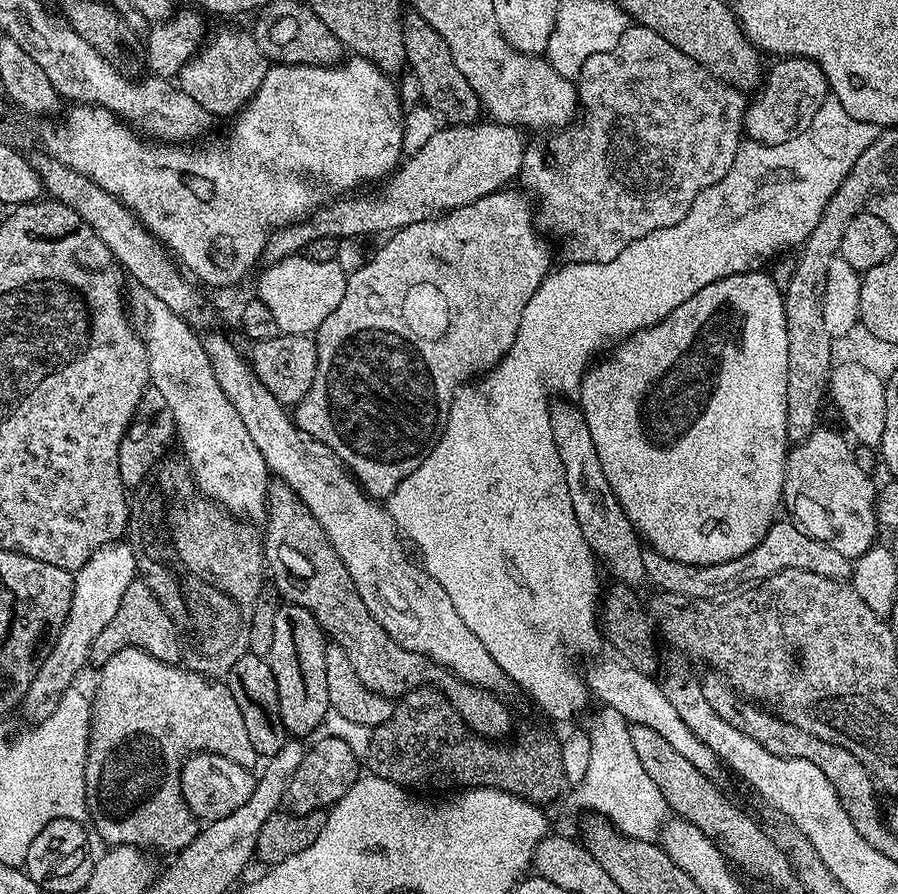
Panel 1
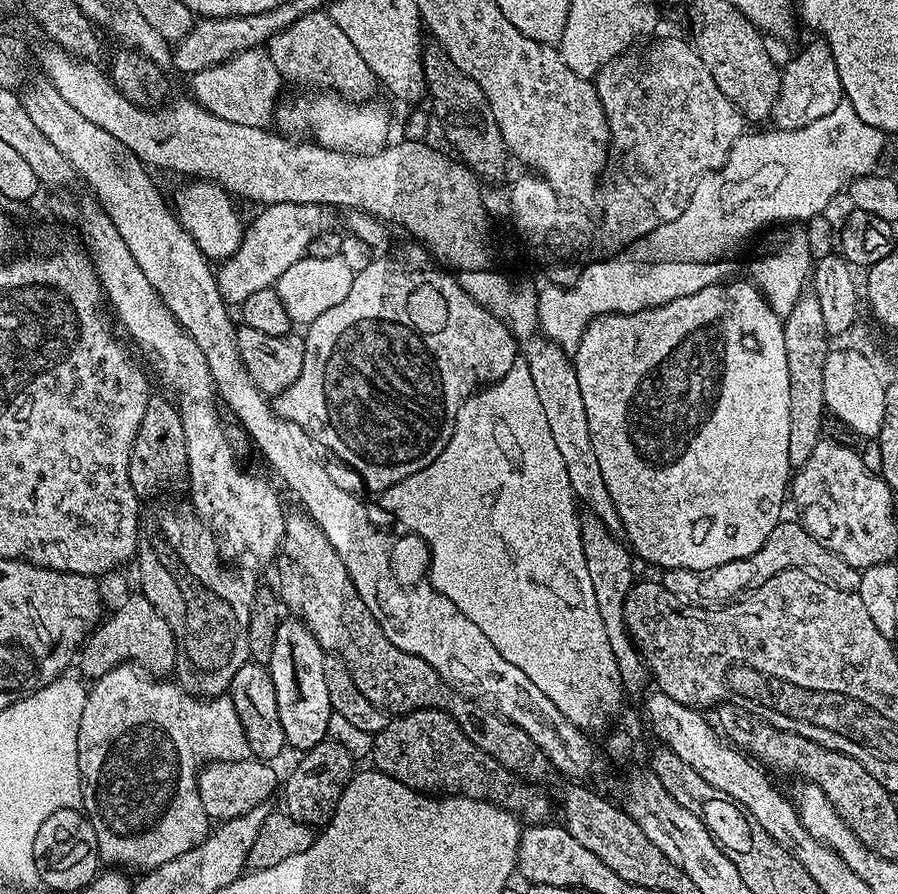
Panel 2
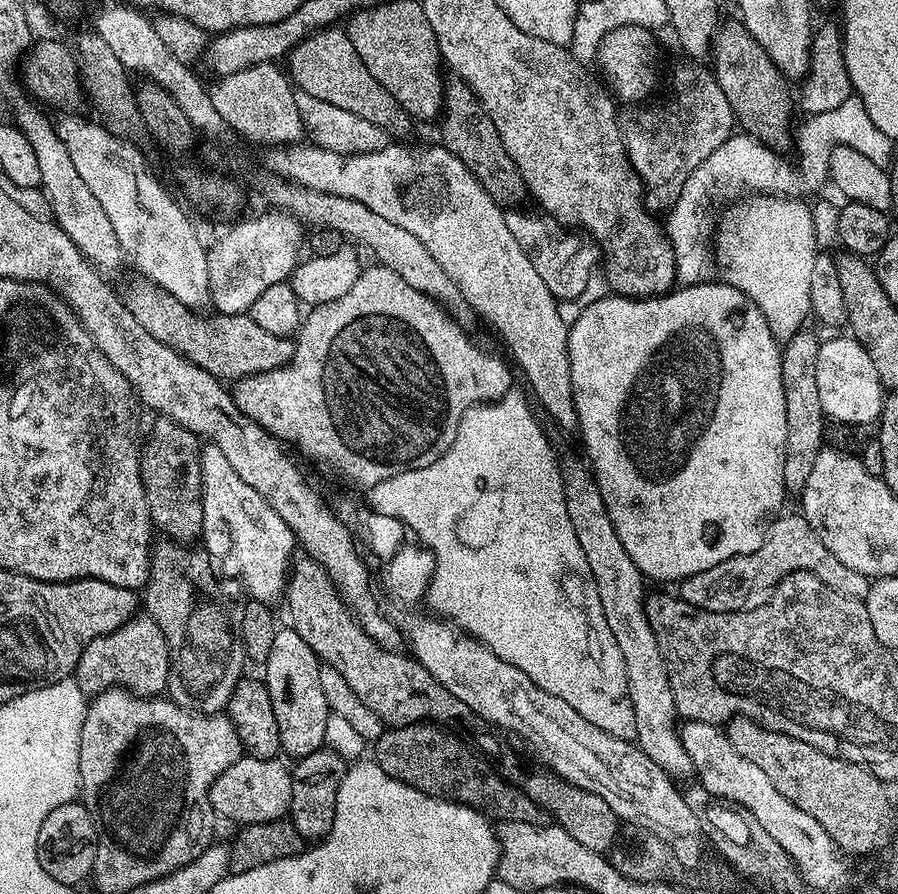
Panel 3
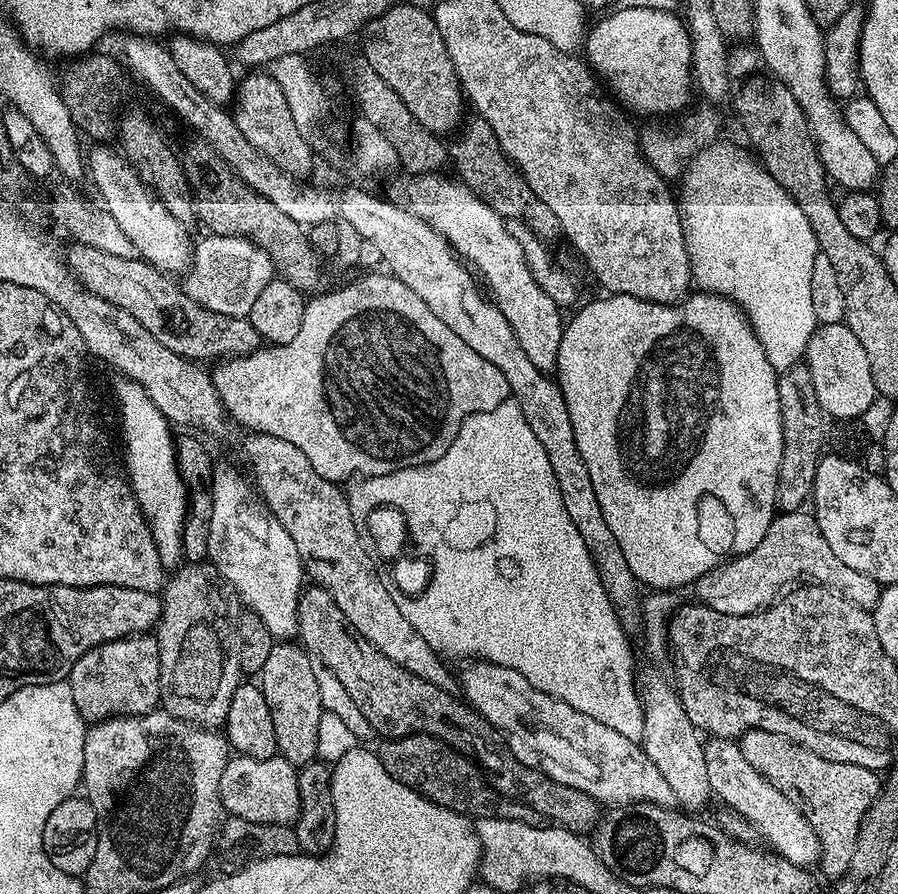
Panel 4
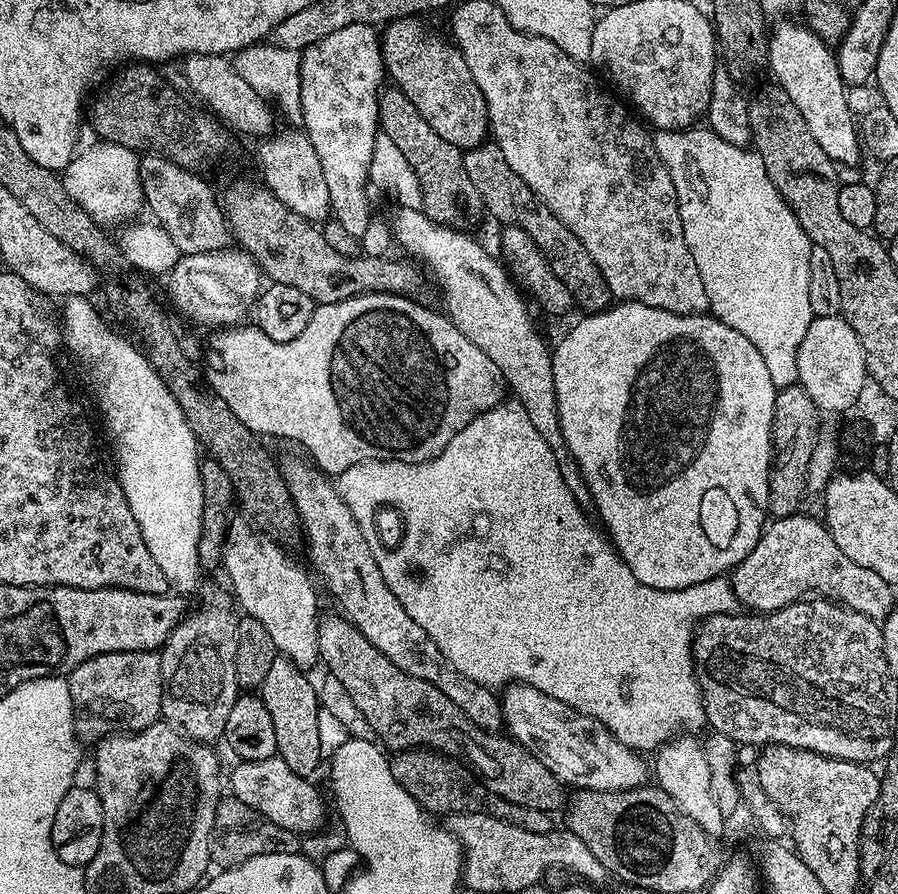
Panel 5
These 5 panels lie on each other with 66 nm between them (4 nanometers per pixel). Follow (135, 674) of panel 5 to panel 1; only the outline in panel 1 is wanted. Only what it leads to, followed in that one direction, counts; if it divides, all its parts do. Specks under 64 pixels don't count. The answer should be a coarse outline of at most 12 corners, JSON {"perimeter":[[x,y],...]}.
{"perimeter":[[139,578],[88,658],[102,666],[140,648],[167,664],[182,660],[180,631]]}

